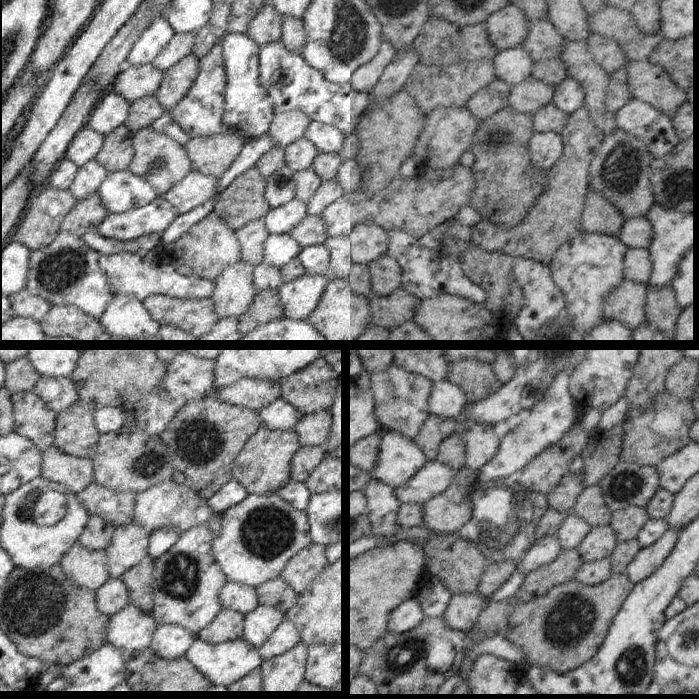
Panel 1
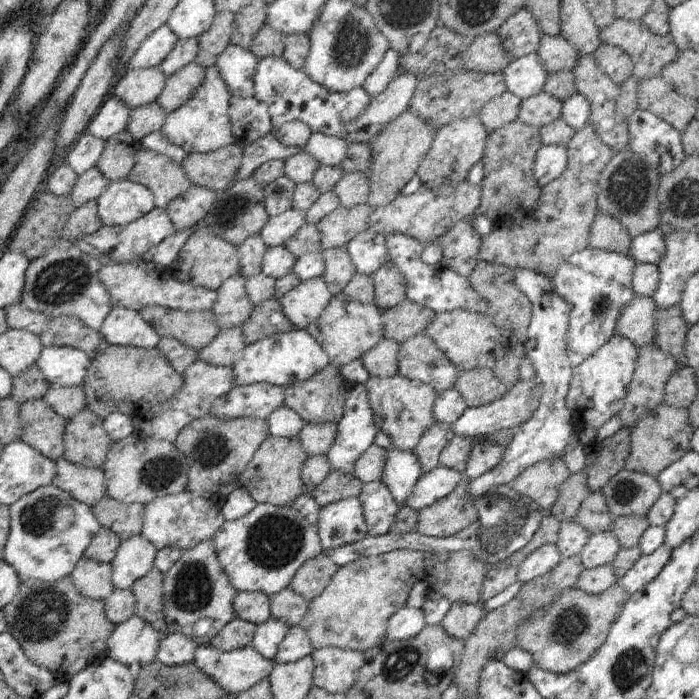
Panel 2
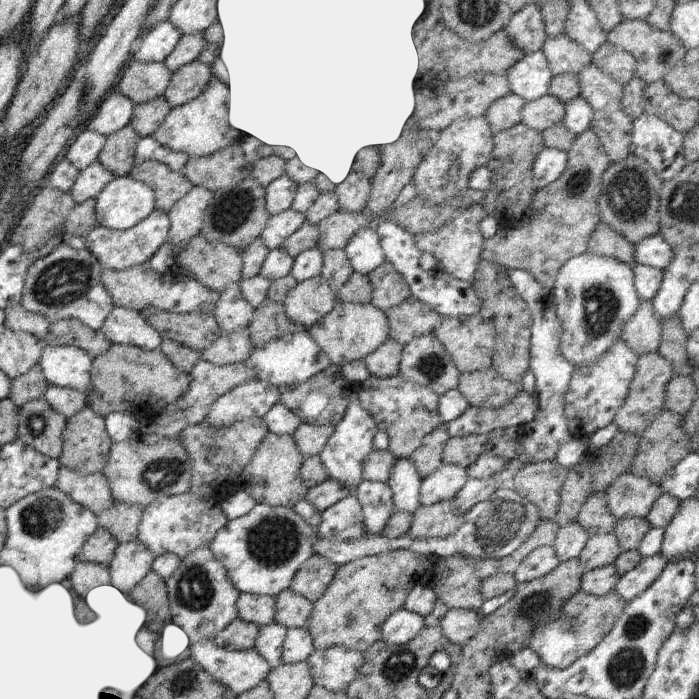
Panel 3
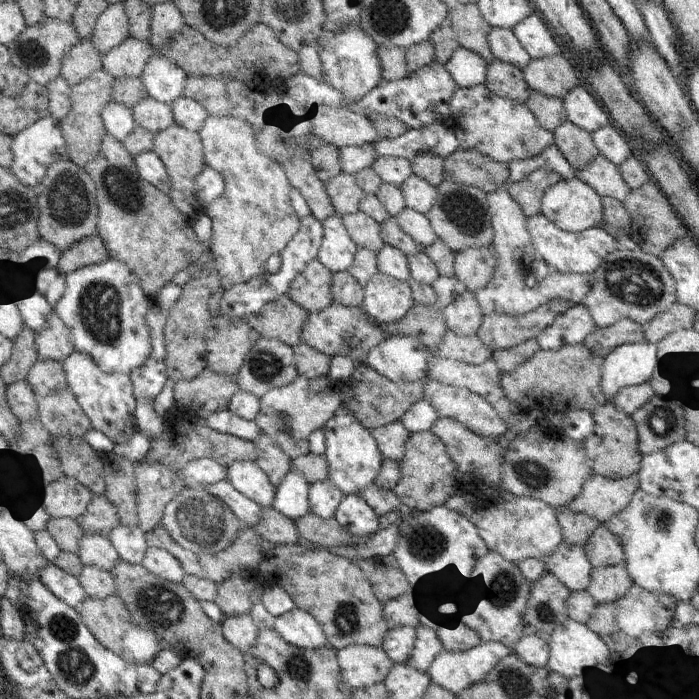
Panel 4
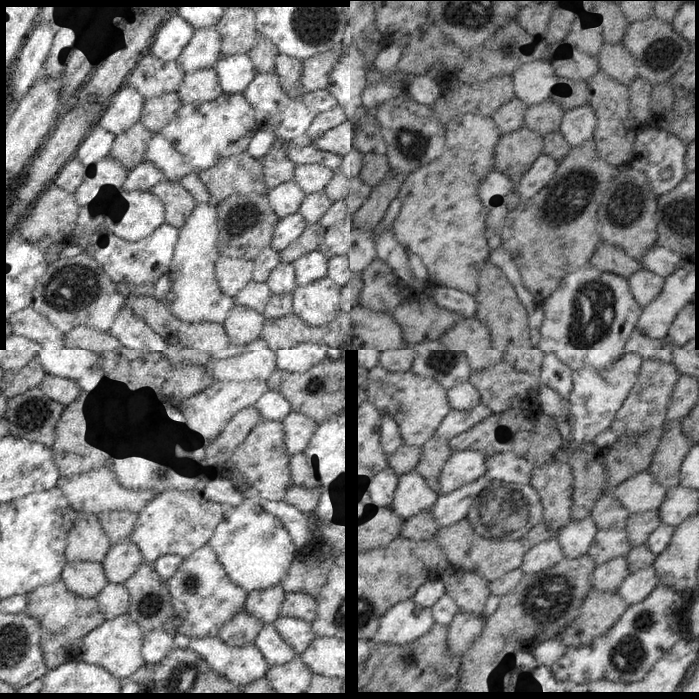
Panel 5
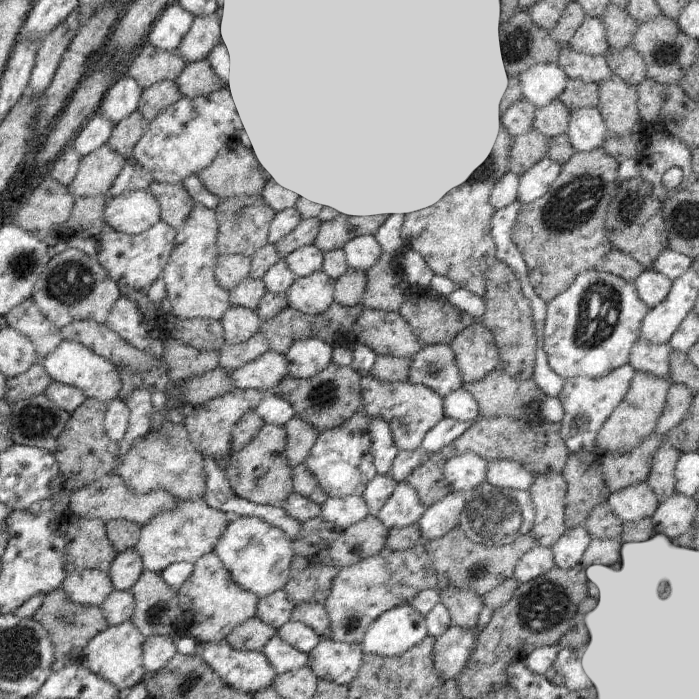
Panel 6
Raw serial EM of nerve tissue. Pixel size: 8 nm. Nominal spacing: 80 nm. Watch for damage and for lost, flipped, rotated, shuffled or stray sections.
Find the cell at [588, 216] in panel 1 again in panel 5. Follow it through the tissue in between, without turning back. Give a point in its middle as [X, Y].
[609, 259]

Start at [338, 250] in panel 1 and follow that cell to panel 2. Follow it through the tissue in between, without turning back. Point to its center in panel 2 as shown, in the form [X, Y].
[339, 268]

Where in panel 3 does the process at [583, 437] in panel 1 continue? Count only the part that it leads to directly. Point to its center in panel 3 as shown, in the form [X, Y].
[542, 482]

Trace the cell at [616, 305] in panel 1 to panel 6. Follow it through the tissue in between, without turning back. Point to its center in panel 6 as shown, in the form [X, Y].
[644, 357]

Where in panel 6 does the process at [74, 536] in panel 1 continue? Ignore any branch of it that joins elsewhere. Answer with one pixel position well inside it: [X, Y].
[35, 562]

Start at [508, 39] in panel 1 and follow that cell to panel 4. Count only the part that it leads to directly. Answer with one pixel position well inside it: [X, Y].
[165, 21]

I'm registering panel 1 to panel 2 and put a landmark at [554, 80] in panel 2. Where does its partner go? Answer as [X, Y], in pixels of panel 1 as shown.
[548, 70]

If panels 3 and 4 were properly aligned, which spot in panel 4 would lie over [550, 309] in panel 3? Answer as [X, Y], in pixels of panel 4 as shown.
[148, 309]

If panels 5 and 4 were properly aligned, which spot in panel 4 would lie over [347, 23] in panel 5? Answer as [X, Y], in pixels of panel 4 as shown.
[356, 17]

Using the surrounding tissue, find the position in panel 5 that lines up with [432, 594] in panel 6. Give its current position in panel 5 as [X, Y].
[440, 586]

